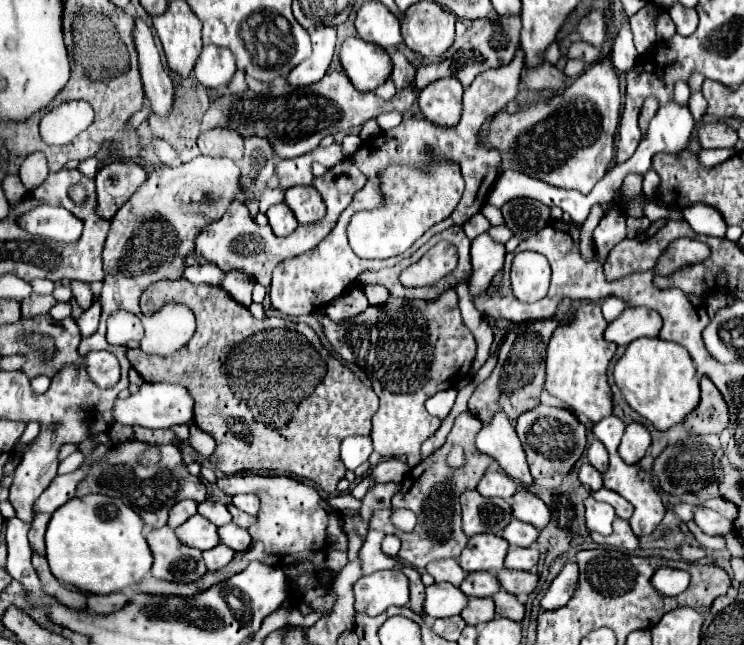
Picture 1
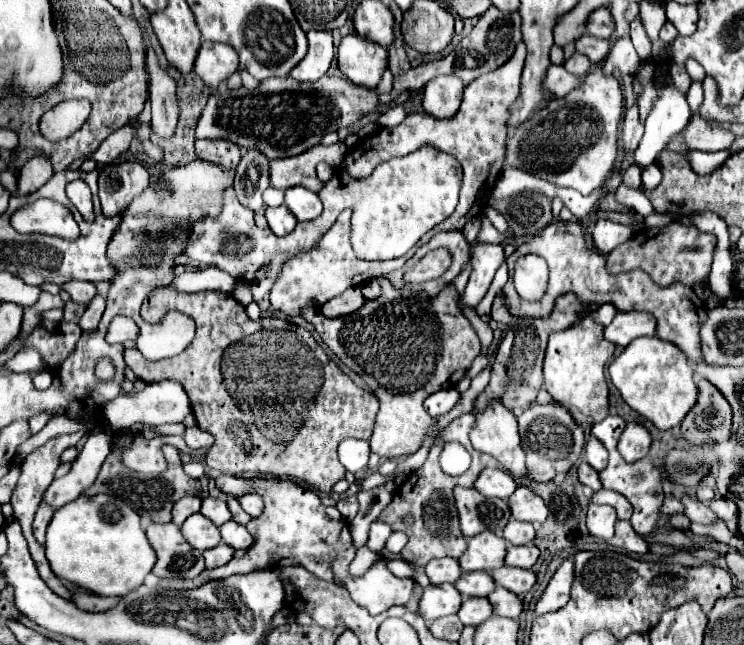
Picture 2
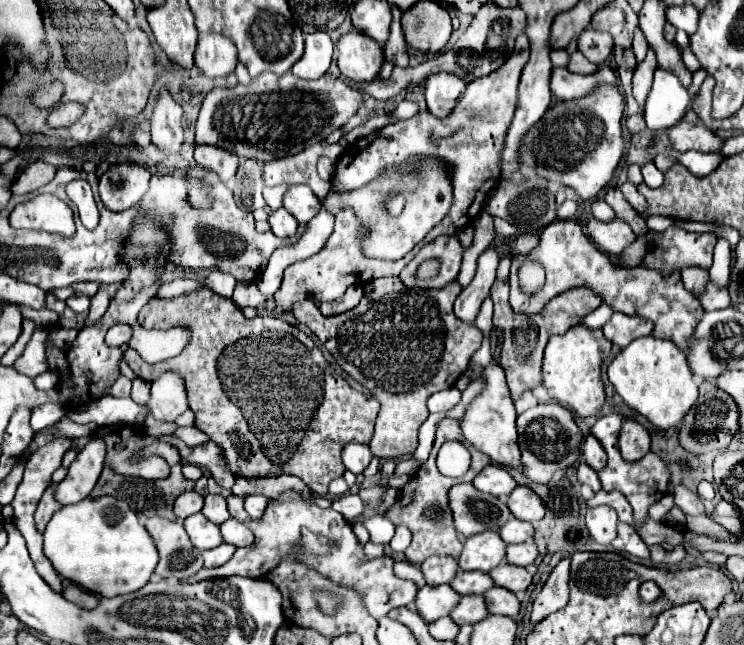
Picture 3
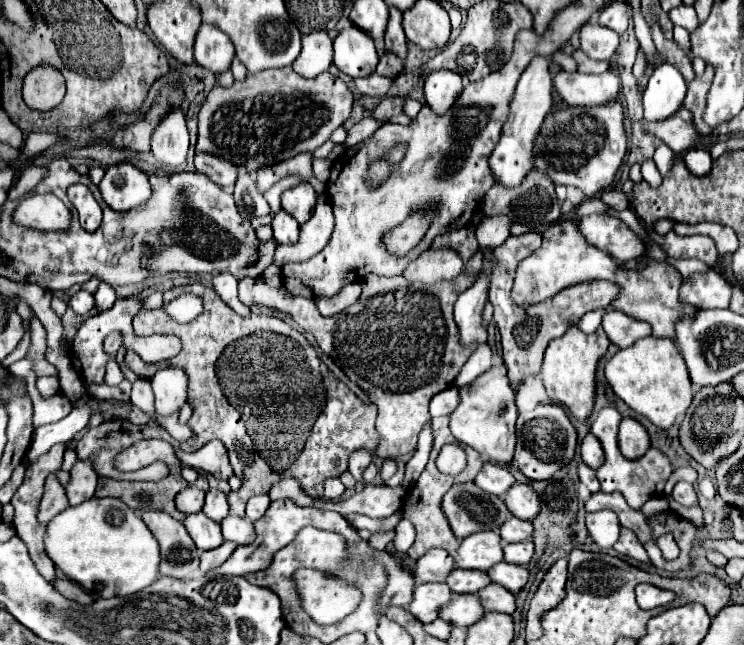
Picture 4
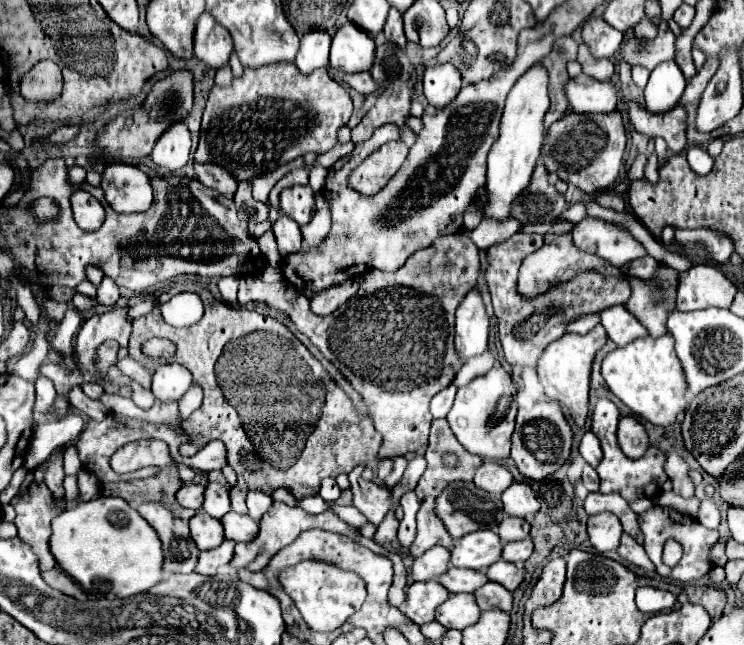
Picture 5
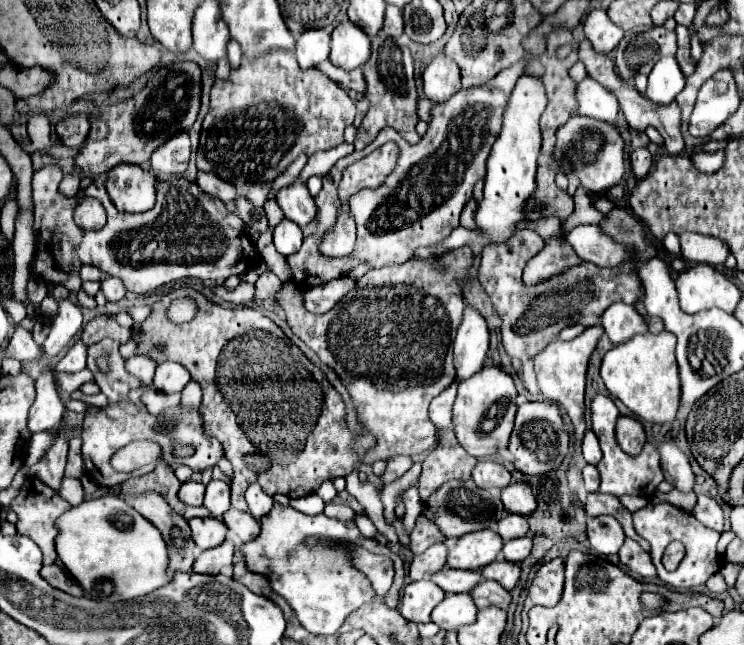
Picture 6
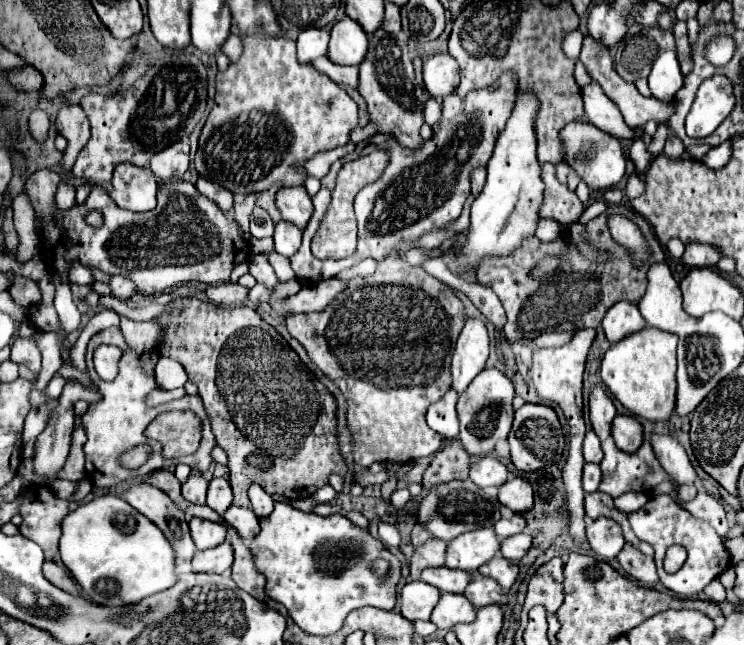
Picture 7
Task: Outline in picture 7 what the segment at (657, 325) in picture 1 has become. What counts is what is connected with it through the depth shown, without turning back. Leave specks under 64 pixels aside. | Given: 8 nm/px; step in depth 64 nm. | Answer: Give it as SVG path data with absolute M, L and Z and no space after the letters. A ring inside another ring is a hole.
M618 302L606 312L606 316L602 320L602 328L610 342L620 342L626 334L646 328L646 322L644 322L642 314L638 312L636 304Z

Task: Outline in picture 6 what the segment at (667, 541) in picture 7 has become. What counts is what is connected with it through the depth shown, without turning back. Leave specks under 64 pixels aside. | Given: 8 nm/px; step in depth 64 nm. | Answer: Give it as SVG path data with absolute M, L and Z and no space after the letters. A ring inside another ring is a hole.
M648 502L642 510L634 512L632 518L634 518L636 532L644 540L648 540L648 544L652 548L650 550L652 562L658 568L658 578L666 586L672 586L676 590L696 590L696 588L704 586L706 580L722 568L722 556L716 552L716 544L718 544L720 534L714 532L714 530L710 530L710 528L706 528L704 524L700 524L690 512L686 512L682 508L676 508L670 502ZM674 540L678 540L678 542L684 544L686 556L684 556L684 560L682 560L682 564L680 564L678 570L666 572L664 566L662 566L662 554L664 554L664 548L670 542L674 542Z

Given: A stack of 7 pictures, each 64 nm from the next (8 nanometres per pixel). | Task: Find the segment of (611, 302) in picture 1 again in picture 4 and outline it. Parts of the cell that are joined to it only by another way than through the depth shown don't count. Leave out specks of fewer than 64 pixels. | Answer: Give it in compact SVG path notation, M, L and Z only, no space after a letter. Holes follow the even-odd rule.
M600 308L600 310L594 310L594 312L588 312L588 314L584 314L580 320L578 320L578 328L582 330L582 332L594 332L598 326L600 326L600 322L602 322L602 316L604 316L604 308Z

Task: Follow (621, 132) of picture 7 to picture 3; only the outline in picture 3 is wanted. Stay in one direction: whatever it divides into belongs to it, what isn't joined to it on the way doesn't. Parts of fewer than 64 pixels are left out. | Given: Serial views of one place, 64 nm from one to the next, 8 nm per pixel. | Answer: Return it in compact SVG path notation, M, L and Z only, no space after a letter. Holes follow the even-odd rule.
M608 66L600 72L590 75L574 74L568 68L554 68L550 78L552 94L560 100L574 100L582 98L594 91L598 84L618 84L618 76Z

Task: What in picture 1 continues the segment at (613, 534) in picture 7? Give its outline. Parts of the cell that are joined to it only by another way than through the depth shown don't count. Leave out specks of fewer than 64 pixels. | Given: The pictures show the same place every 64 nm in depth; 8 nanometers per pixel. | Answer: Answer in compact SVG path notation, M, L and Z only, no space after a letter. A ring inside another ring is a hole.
M592 496L584 502L586 504L586 526L592 532L600 532L602 536L612 534L612 522L616 518L614 508L604 502L596 502Z

